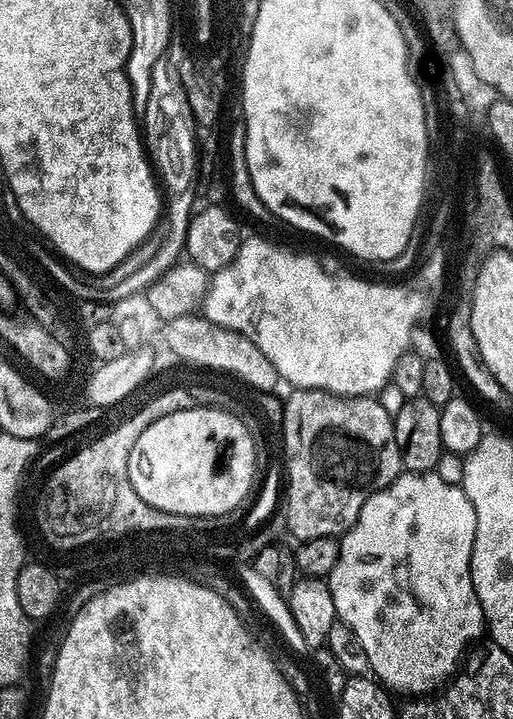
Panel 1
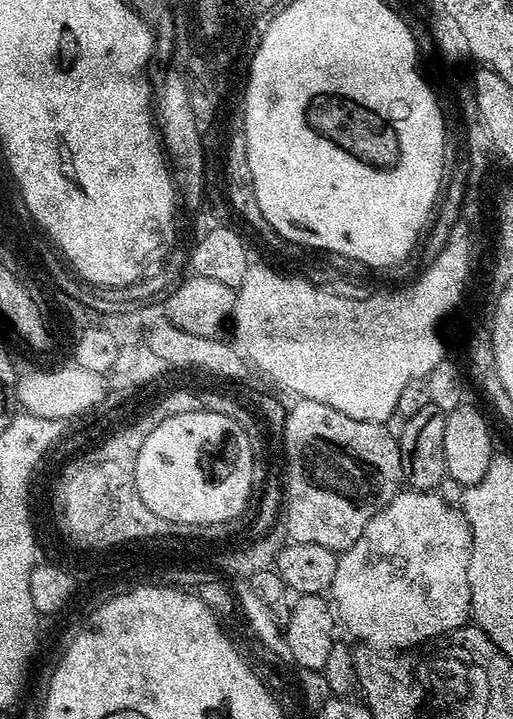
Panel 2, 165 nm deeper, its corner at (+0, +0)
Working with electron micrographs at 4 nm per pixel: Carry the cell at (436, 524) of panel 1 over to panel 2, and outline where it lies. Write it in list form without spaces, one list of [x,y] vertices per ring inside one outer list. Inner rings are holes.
[[[401,491],[381,512],[370,518],[358,542],[339,553],[338,570],[334,570],[330,589],[335,615],[360,642],[377,650],[412,648],[435,636],[447,637],[457,628],[465,627],[472,616],[468,581],[471,557],[472,530],[459,507],[448,504],[435,491]]]

